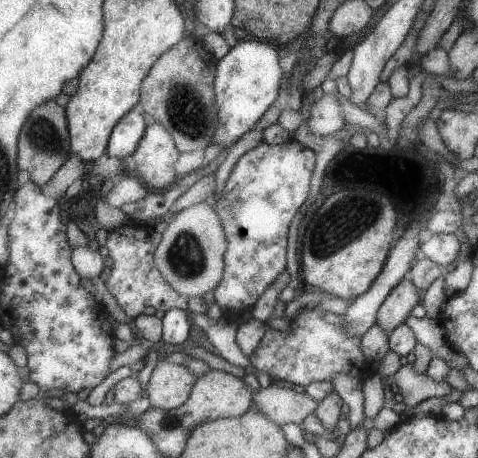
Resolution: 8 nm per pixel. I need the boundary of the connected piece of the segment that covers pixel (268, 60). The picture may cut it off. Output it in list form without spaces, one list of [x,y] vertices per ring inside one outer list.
[[[237,41],[228,52],[217,60],[213,76],[213,92],[215,92],[215,108],[219,124],[215,134],[207,146],[219,146],[223,152],[232,146],[243,132],[247,132],[255,124],[255,120],[269,108],[269,104],[277,98],[279,82],[283,70],[279,66],[279,54],[273,46],[263,41]]]

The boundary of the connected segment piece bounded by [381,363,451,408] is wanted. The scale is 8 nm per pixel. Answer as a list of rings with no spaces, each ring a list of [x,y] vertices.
[[[408,363],[400,365],[391,376],[381,377],[381,382],[383,385],[393,383],[407,408],[413,408],[428,398],[445,396],[451,390],[445,381],[433,382],[427,374],[413,372],[413,366]]]

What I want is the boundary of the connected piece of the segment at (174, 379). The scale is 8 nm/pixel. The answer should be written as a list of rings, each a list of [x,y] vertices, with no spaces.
[[[157,361],[143,393],[151,408],[171,410],[187,400],[195,379],[183,364]]]

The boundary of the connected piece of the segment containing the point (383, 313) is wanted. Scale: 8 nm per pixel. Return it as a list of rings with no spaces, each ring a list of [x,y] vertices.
[[[401,279],[377,309],[375,324],[383,332],[391,332],[405,322],[410,310],[420,302],[421,292],[413,288],[409,280]]]

